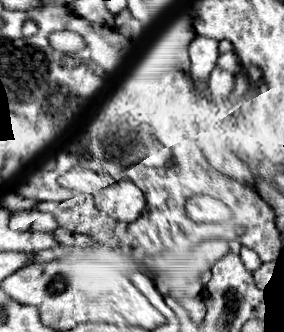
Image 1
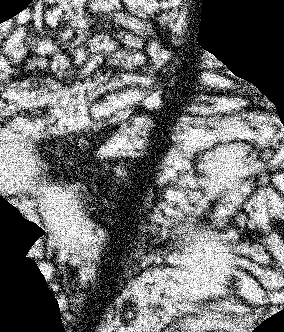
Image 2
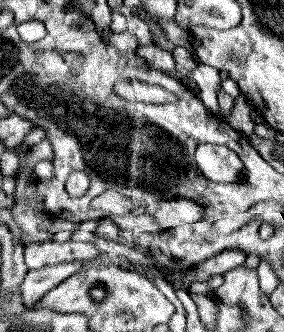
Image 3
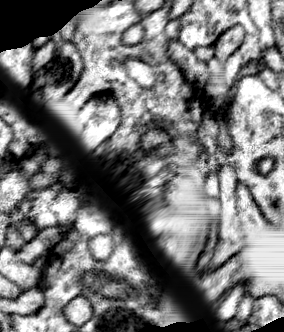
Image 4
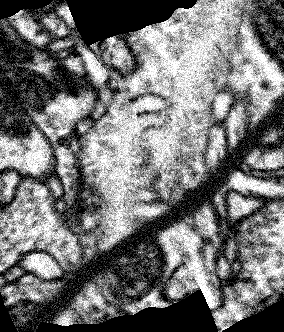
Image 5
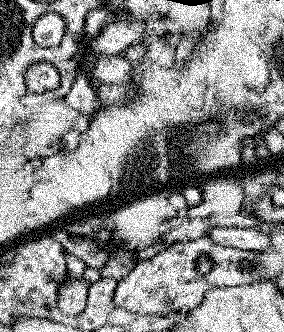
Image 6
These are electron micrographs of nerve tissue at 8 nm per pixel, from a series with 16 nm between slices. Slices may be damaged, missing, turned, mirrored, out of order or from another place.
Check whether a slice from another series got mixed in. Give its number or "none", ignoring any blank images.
5

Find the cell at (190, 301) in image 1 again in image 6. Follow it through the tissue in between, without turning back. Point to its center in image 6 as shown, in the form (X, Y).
(74, 294)

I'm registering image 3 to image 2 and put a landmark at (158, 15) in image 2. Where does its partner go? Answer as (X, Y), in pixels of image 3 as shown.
(198, 29)

